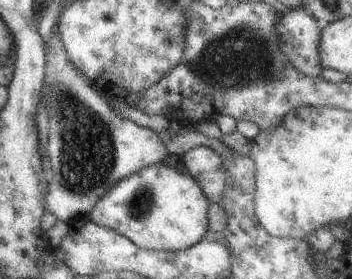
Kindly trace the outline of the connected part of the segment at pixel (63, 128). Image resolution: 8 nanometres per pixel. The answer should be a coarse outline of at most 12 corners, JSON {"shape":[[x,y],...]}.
{"shape":[[58,31],[44,43],[45,211],[86,217],[163,162],[155,131],[114,113]]}

